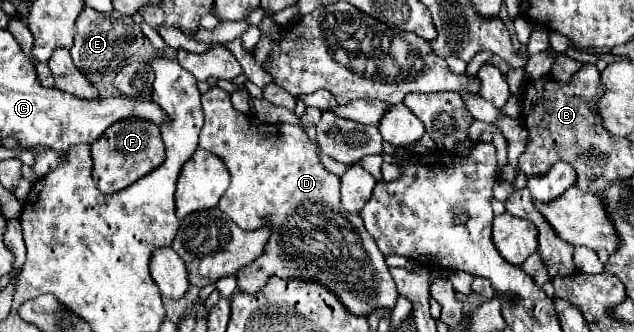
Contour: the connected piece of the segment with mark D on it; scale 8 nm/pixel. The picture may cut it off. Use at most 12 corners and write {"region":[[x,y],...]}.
{"region":[[203,94],[199,148],[231,172],[219,208],[271,222],[237,272],[309,278],[369,316],[399,294],[305,128]]}

